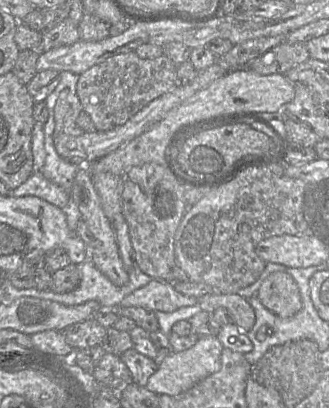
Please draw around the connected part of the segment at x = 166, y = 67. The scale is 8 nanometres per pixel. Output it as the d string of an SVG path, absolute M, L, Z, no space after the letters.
M135 51L119 53L79 75L77 94L98 131L112 130L126 123L148 103L176 86L177 65L165 54L143 59Z

